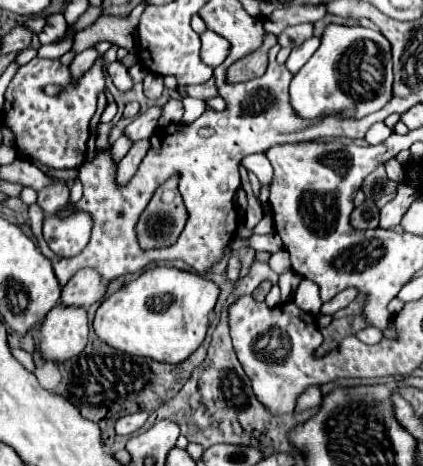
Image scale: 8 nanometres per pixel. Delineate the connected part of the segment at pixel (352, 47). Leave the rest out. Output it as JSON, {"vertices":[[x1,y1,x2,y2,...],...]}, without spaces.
{"vertices":[[329,23,319,49,293,77,289,95,293,109,305,119,331,113,365,117,379,111,389,101,391,83,391,45,379,31,361,25]]}

